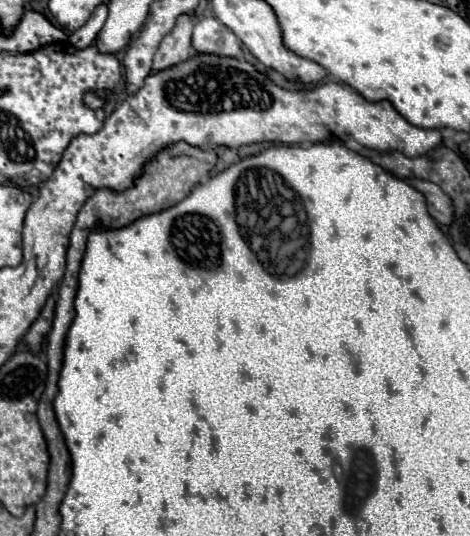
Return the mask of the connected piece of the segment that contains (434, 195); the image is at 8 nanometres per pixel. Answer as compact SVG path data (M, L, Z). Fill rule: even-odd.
M409 179L409 183L425 195L429 213L437 223L441 225L453 223L453 203L449 201L449 197L445 197L445 193L441 193L439 185L431 181L421 181L421 179Z

